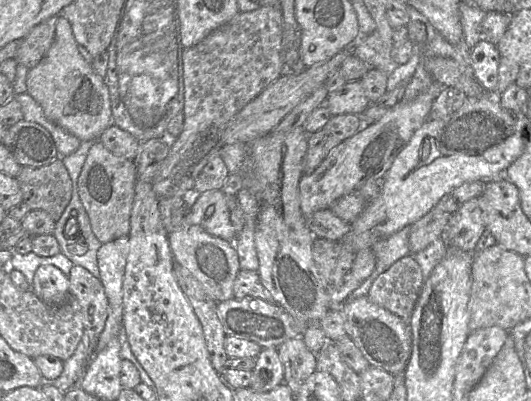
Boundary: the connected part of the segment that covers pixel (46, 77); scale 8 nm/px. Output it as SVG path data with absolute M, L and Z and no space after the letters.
M59 16L55 28L54 41L33 68L30 68L26 78L27 93L40 105L45 116L82 141L99 141L100 135L112 125L112 110L108 86L80 54L78 44L73 35L69 21Z

